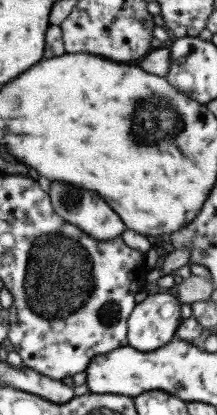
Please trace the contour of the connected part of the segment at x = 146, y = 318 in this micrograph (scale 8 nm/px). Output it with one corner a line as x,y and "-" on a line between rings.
149,292
126,321
126,339
139,352
153,352
174,338
181,304
169,293

